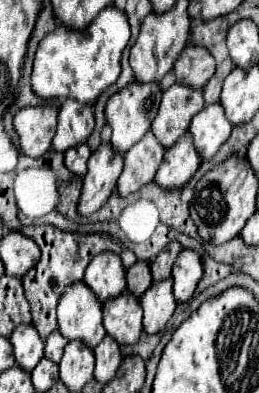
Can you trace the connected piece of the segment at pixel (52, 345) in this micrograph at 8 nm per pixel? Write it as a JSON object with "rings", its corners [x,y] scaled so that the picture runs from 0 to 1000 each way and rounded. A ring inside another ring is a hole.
{"rings":[[[208,840],[208,845],[178,860],[178,885],[170,885],[178,911],[193,911],[201,921],[232,921],[255,875],[263,875],[263,865],[255,865],[224,840]]]}

